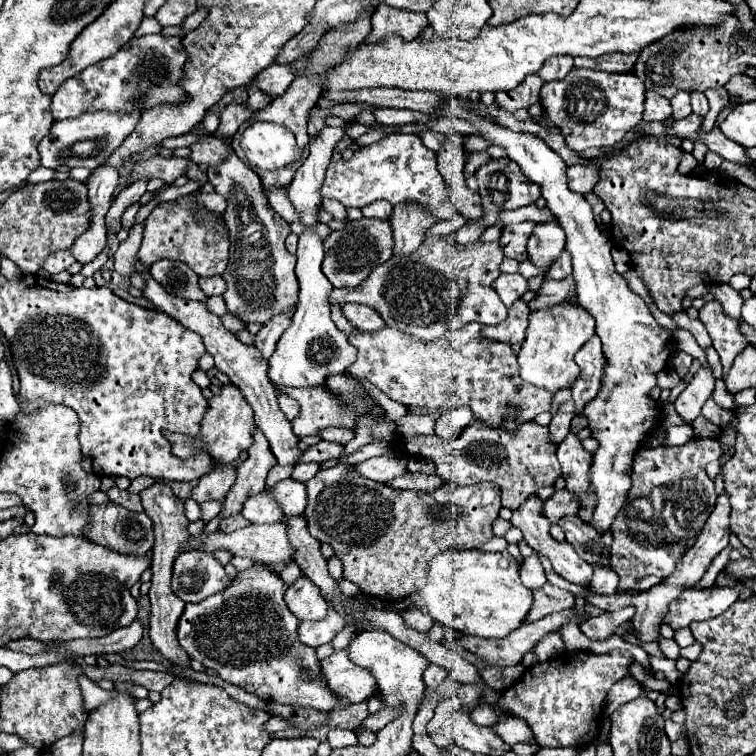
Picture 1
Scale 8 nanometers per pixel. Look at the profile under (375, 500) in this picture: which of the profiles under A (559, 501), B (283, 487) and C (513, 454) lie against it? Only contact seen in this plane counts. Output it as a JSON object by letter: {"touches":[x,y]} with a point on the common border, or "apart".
{"A":"apart","B":{"touches":[306,498]},"C":{"touches":[479,483]}}

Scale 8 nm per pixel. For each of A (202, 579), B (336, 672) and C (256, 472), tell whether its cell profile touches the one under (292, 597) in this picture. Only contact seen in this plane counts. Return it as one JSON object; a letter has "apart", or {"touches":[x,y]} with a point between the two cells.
{"A":"apart","B":"apart","C":"apart"}

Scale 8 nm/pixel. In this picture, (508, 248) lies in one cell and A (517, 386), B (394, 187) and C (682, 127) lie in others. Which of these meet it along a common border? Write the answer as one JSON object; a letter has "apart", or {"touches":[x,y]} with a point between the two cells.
{"A":"apart","B":"apart","C":"apart"}

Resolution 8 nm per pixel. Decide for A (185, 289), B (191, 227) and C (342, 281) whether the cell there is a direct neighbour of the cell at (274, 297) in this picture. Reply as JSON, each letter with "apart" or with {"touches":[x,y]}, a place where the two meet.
{"A":"apart","B":{"touches":[228,251]},"C":"apart"}

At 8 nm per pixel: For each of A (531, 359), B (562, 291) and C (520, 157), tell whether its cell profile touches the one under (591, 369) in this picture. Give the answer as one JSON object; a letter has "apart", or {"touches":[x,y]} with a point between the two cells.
{"A":{"touches":[576,362]},"B":"apart","C":{"touches":[602,372]}}

